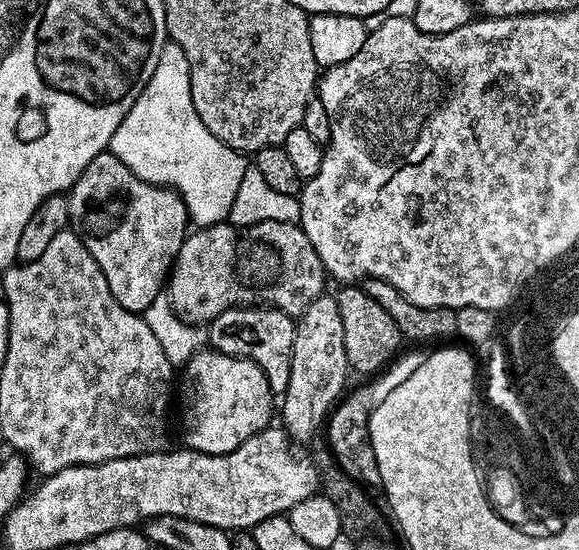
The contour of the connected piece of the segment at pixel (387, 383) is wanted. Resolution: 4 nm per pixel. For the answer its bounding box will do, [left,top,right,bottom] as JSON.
[324,348,424,492]

